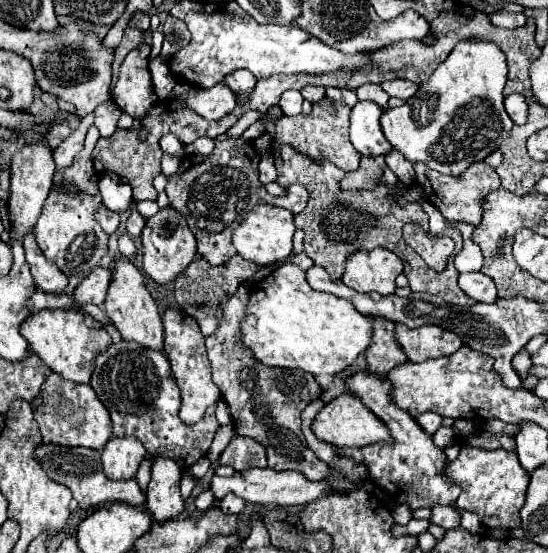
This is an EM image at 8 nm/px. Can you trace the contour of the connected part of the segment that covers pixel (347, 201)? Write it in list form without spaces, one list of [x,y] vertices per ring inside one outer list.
[[[273,118],[267,120],[265,134],[271,136],[271,150],[273,150],[275,168],[277,168],[277,184],[291,186],[291,184],[299,182],[309,190],[307,208],[295,216],[295,226],[305,232],[305,254],[313,260],[313,264],[323,266],[329,272],[331,280],[339,280],[343,276],[345,260],[353,252],[385,246],[403,260],[403,264],[405,264],[403,274],[407,276],[409,288],[413,292],[439,294],[443,300],[447,300],[449,304],[457,304],[457,306],[475,304],[475,300],[465,296],[461,292],[461,288],[457,286],[459,272],[454,266],[454,258],[463,248],[463,238],[458,230],[448,230],[448,236],[455,240],[455,250],[449,258],[447,268],[443,272],[435,272],[403,240],[403,226],[411,220],[423,220],[423,210],[417,202],[399,204],[395,200],[395,196],[397,196],[395,186],[389,186],[389,184],[379,184],[377,188],[363,190],[363,192],[343,192],[339,188],[339,182],[345,176],[345,172],[341,168],[337,168],[329,160],[311,160],[309,156],[295,152],[295,148],[291,148],[287,144],[277,144]]]

